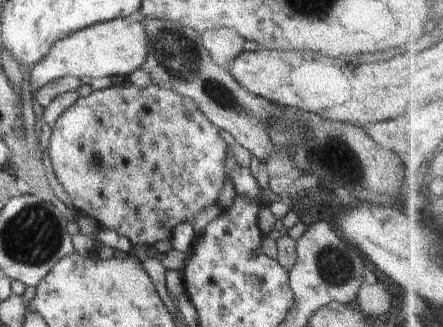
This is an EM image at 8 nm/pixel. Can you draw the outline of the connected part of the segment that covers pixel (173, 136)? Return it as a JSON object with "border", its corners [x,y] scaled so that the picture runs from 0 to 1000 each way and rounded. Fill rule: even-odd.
{"border":[[[341,251],[330,266],[305,263],[280,266],[280,260],[248,263],[233,275],[212,275],[196,294],[181,294],[167,321],[160,321],[131,358],[122,388],[115,394],[111,450],[106,456],[120,526],[129,550],[140,563],[144,584],[163,612],[165,630],[183,657],[199,657],[219,670],[228,697],[262,706],[269,719],[289,725],[298,755],[348,752],[357,737],[381,731],[388,703],[415,679],[433,682],[438,664],[460,645],[465,633],[492,621],[499,578],[510,547],[508,492],[517,471],[517,450],[497,413],[497,398],[479,382],[476,370],[442,327],[427,300],[375,272]]]}

